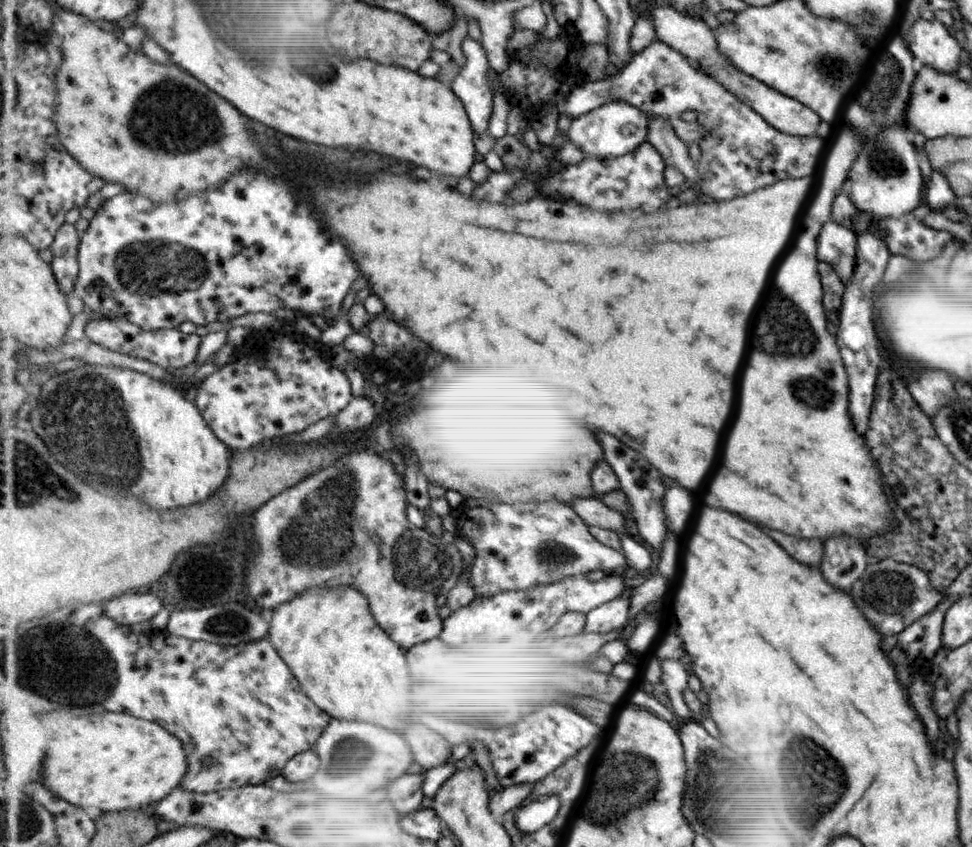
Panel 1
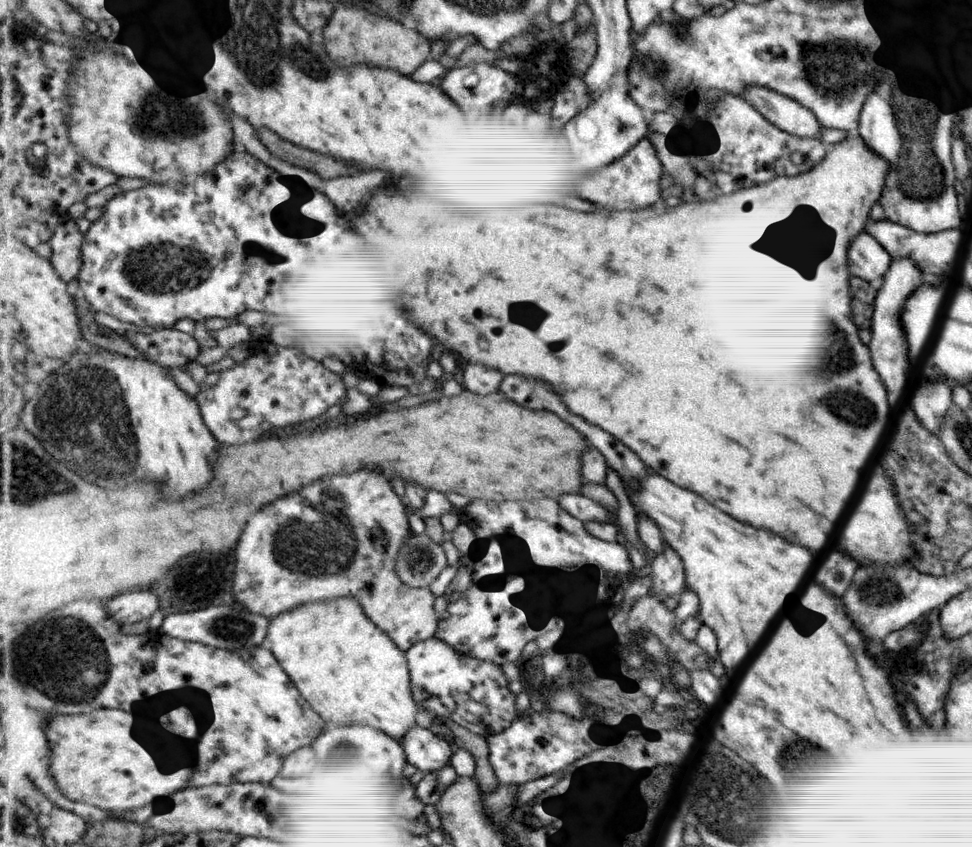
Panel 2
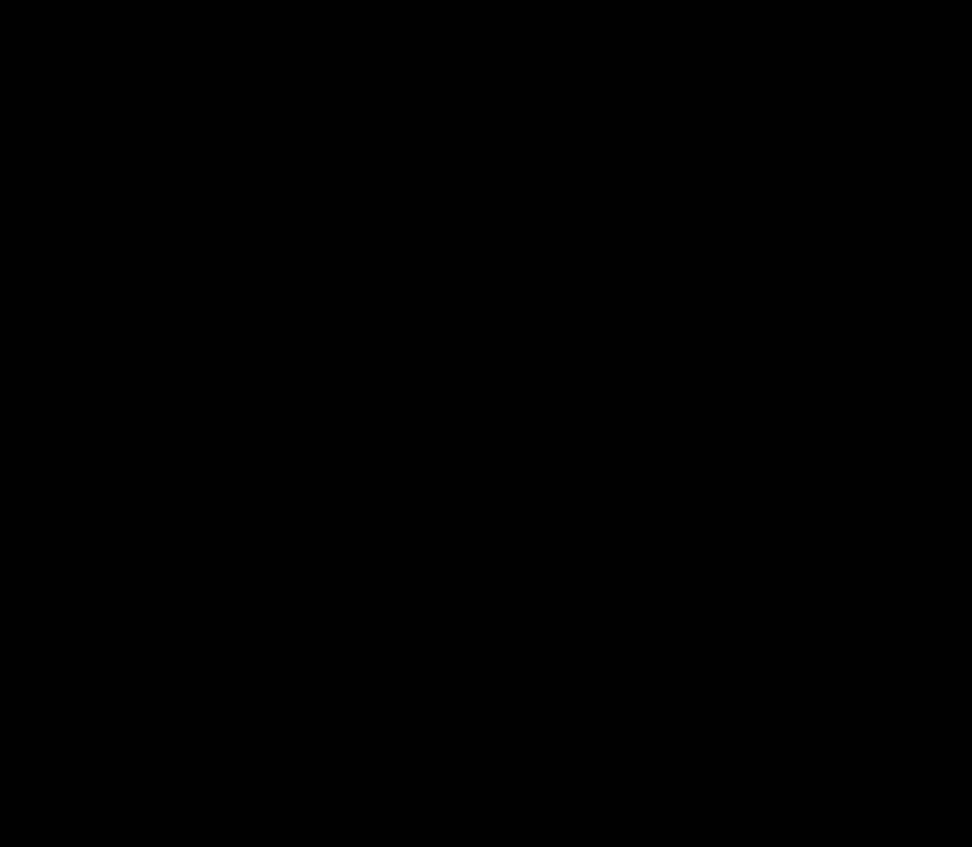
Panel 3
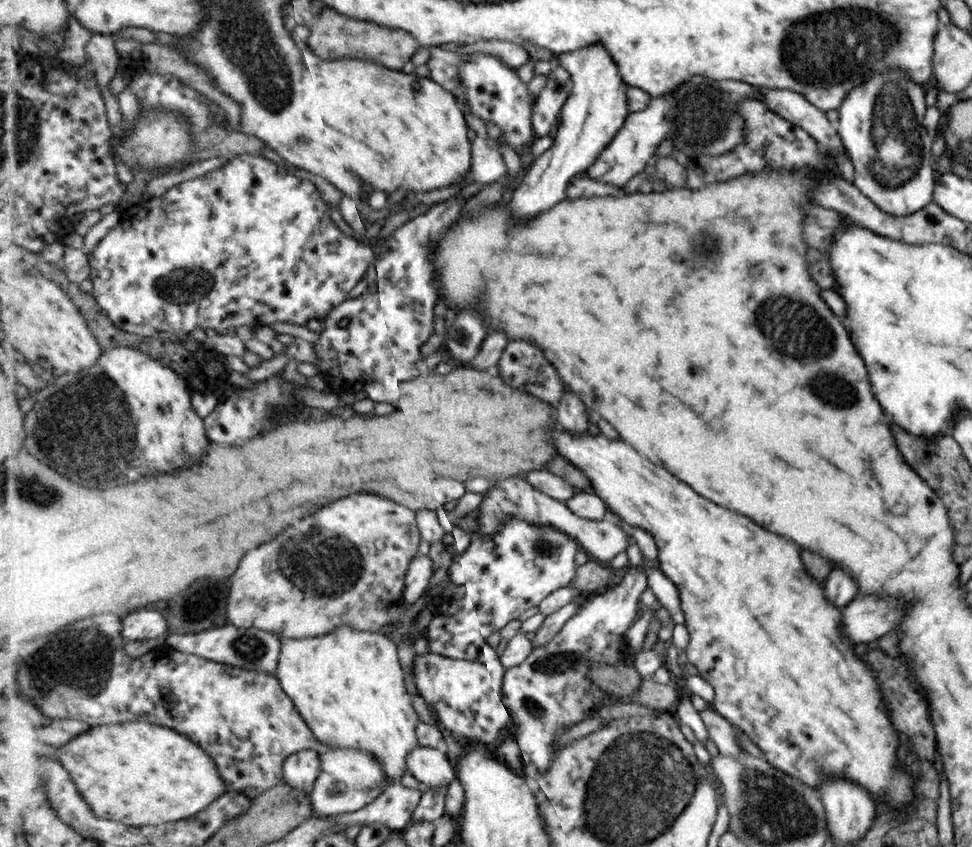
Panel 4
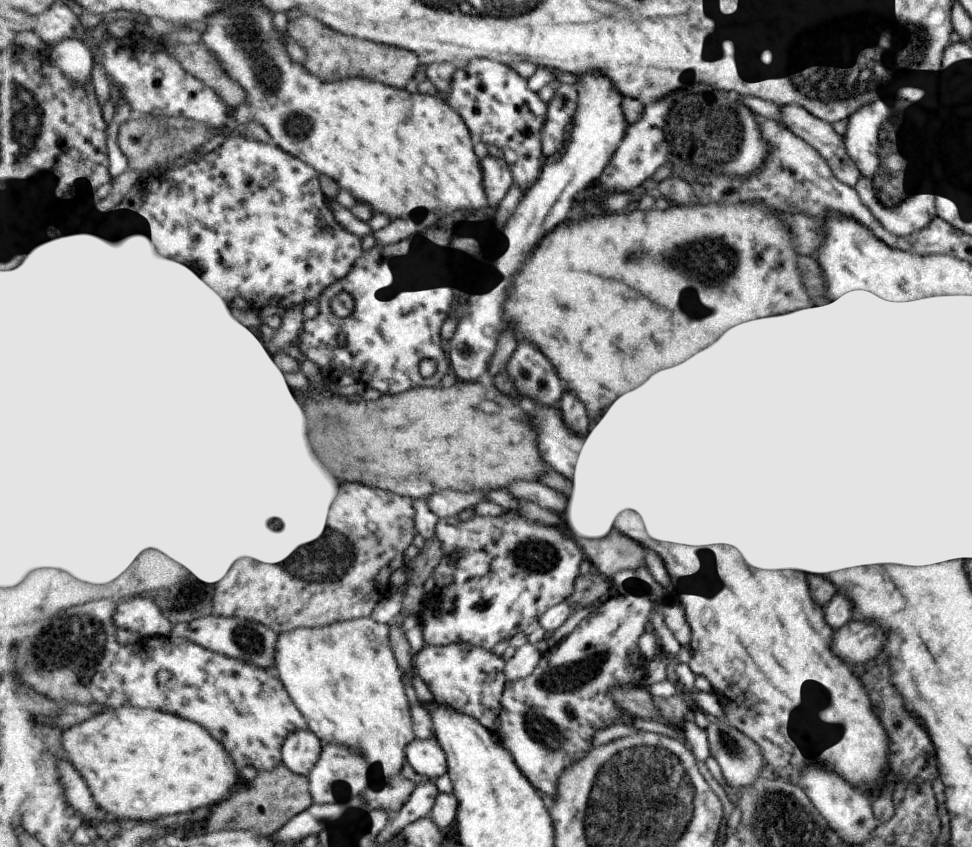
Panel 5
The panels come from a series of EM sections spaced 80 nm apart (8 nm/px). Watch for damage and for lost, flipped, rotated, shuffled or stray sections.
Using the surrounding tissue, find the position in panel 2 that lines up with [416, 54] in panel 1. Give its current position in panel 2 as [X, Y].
[412, 53]

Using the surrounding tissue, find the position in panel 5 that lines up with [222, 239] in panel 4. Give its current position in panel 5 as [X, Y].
[217, 225]

